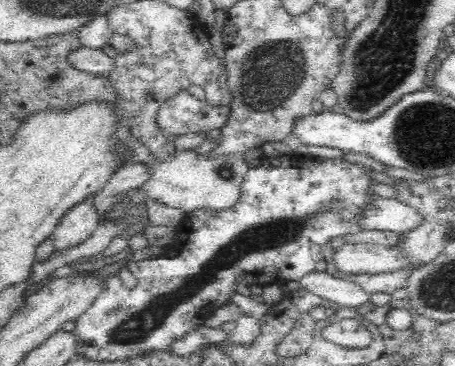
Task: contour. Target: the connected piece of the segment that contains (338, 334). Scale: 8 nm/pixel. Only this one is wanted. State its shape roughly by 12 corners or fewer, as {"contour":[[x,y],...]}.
{"contour":[[356,318],[329,323],[325,340],[348,349],[364,349],[373,333]]}

